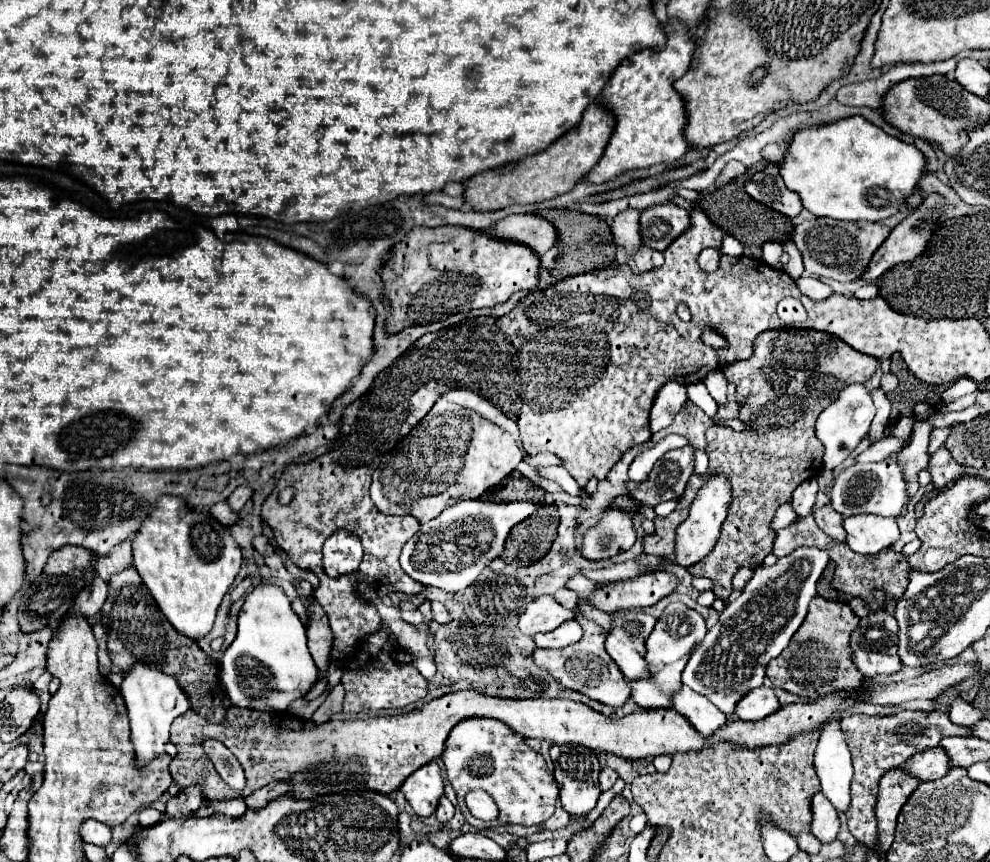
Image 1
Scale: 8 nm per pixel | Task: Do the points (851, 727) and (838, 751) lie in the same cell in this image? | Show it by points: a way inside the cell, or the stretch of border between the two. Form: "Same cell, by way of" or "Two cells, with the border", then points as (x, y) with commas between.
Two cells, with the border (840, 722), (853, 763), (853, 779), (850, 791), (851, 803), (846, 813)

